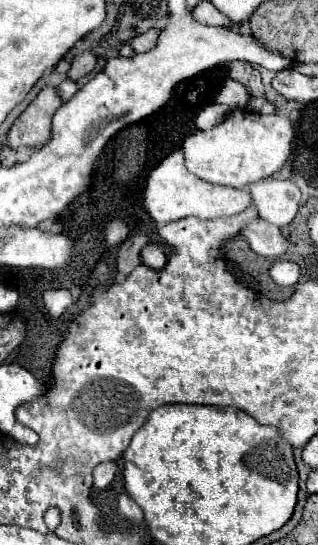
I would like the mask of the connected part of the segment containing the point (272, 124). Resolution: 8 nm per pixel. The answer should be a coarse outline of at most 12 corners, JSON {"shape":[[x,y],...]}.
{"shape":[[232,110],[188,136],[186,168],[246,188],[286,164],[294,130],[280,114]]}

